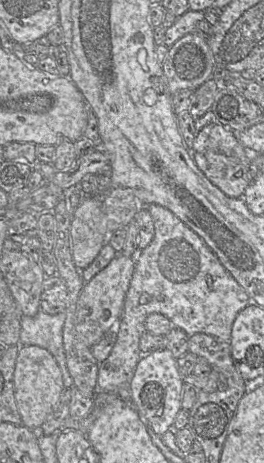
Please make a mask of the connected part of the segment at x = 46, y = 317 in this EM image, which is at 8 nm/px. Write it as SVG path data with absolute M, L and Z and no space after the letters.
M41 307L33 316L22 316L19 346L39 346L49 351L55 358L61 373L64 388L72 388L73 380L69 373L63 344L65 312L55 315L45 313Z

